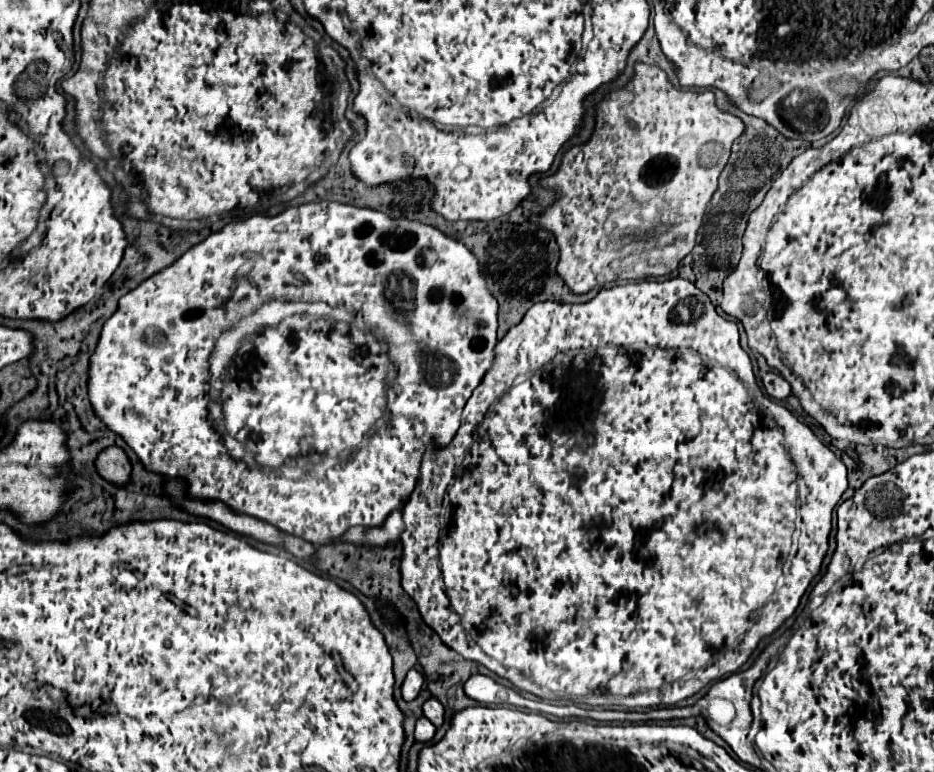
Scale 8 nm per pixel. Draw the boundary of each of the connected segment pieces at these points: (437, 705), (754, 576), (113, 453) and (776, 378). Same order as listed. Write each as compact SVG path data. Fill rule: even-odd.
M429 698L425 704L423 704L423 716L431 720L433 726L441 726L443 720L445 720L445 710L441 706L441 702L437 702L435 698Z
M671 278L671 280L663 280L663 282L639 282L639 284L625 284L625 286L613 286L613 288L603 288L603 290L601 290L601 292L599 292L599 294L597 294L597 296L595 296L595 298L593 298L593 300L589 300L589 302L585 302L585 304L559 304L559 302L539 302L539 304L535 304L535 306L531 306L531 308L529 308L529 310L527 310L527 312L525 312L525 316L523 316L523 320L521 320L521 322L519 322L519 324L517 324L517 326L513 326L513 328L511 328L511 330L509 330L509 332L507 332L507 334L505 334L505 338L503 338L503 340L501 340L501 342L499 342L499 344L497 344L497 362L495 362L495 364L493 364L493 368L491 368L491 370L489 370L489 374L487 374L487 376L485 376L485 378L483 378L483 382L481 382L481 384L479 384L479 386L477 386L477 388L475 388L475 390L473 390L473 396L471 396L471 398L469 398L469 400L467 400L467 404L465 404L465 406L464 406L464 408L463 408L463 412L462 412L462 418L461 418L461 426L459 426L459 430L457 430L457 434L455 434L455 438L453 438L453 442L451 442L451 444L449 444L449 446L447 446L447 448L445 448L445 450L441 450L441 454L435 454L435 456L433 456L433 454L425 454L425 462L423 462L423 464L421 464L421 480L419 480L419 484L417 484L417 488L415 488L415 492L413 492L413 494L411 494L411 498L409 498L409 502L407 502L407 504L405 504L405 508L403 508L403 522L405 522L405 530L403 530L403 532L401 532L401 546L403 546L403 556L401 556L401 586L403 586L403 590L405 590L405 592L407 592L407 594L409 594L409 596L411 596L411 598L413 598L413 600L415 600L415 604L417 604L417 608L419 608L419 614L421 614L421 618L423 618L423 622L425 622L425 624L427 624L427 626L429 626L429 628L431 628L431 630L433 630L433 632L437 632L437 634L439 634L439 638L441 638L441 640L443 640L443 644L445 644L445 646L449 646L449 648L451 648L451 650L455 650L455 652L457 652L457 654L461 654L461 656L463 656L463 658L465 658L465 660L473 660L473 662L479 662L479 664L483 664L483 666L485 666L485 668L489 668L489 670L491 670L491 672L495 672L495 674L497 674L497 676L501 676L501 678L507 678L507 680L511 680L511 682L513 682L513 684L515 684L515 688L519 688L519 690L525 690L525 692L531 692L531 694L535 694L535 696L537 696L537 697L539 697L539 698L541 698L541 699L543 699L543 700L546 700L546 701L553 701L553 700L554 700L554 698L557 698L557 701L566 701L566 702L569 702L569 703L575 703L575 704L578 704L578 705L581 705L581 706L585 706L585 707L602 707L602 708L623 708L623 709L628 709L628 710L636 710L636 709L639 709L639 708L649 708L649 706L673 706L673 704L677 704L677 702L681 702L681 700L685 700L685 698L689 698L689 696L693 696L693 694L697 694L697 692L699 692L699 690L701 690L701 688L705 688L705 686L707 686L707 684L711 684L711 682L713 682L713 680L719 680L719 678L725 678L725 676L729 676L729 674L733 674L733 672L735 672L735 670L739 670L739 668L741 668L741 666L743 666L743 664L745 664L745 662L747 662L747 660L749 660L749 656L751 656L751 654L753 654L753 650L755 650L755 648L757 648L757 644L759 644L759 642L761 642L761 640L763 640L763 638L767 638L767 636L771 636L771 634L773 634L773 632L775 632L775 630L777 630L777 628L779 628L779 626L781 626L781 624L783 624L783 622L785 622L785 620L787 620L787 618L789 618L789 616L791 616L791 614L793 614L793 612L795 612L795 610L797 610L797 606L799 606L799 600L801 600L801 596L803 596L803 594L805 594L805 590L807 590L807 586L809 586L809 584L811 584L811 580L813 580L813 578L815 578L815 576L817 576L817 574L819 574L819 570L821 570L821 564L823 564L823 558L825 558L825 554L827 554L827 548L829 548L829 532L831 532L831 514L833 514L833 508L835 508L835 504L837 504L837 502L839 502L839 500L841 500L841 496L843 496L843 492L845 492L845 490L847 490L847 468L845 468L845 464L843 464L843 462L841 462L841 460L839 460L839 458L837 458L837 456L835 456L835 454L833 454L833 452L831 452L831 450L829 450L829 448L827 448L827 446L825 446L825 444L823 444L823 442L819 442L819 440L817 440L817 436L815 436L815 434L813 434L813 432L811 432L811 428L809 428L809 426L807 426L807 424L803 424L803 422L799 422L799 420L797 420L797 418L795 418L795 416L793 416L793 414L791 414L791 412L789 412L789 410L787 410L787 408L785 408L785 406L781 406L781 404L777 404L777 402L773 402L773 400L771 400L771 398L767 398L767 396L765 396L765 394L763 394L763 392L761 392L761 388L759 388L759 386L757 386L757 380L755 380L755 374L753 374L753 368L751 368L751 360L749 360L749 356L747 356L747 352L745 352L745 350L743 350L743 348L741 348L741 344L739 344L739 328L737 328L737 324L735 324L735 322L731 322L731 320L725 320L725 318L721 318L721 316L719 316L719 314L717 314L717 310L715 310L715 306L713 306L713 304L711 304L711 300L709 300L709 298L707 298L707 296L705 296L705 294L703 294L703 292L701 292L701 290L699 290L699 288L695 288L695 284L691 284L691 282L689 282L689 280L683 280L683 278ZM480 425L481 425L481 444L472 444L472 443L473 443L473 442L474 442L474 441L475 441L475 440L476 440L476 439L477 439L477 437L478 437L478 435L477 435L477 430L478 430L478 427L479 427L479 426L480 426ZM447 486L449 486L449 494L447 494L447 498L449 498L449 506L447 506L447 518L445 518L445 524L443 524L443 530L441 530L441 534L439 534L439 531L440 531L440 523L439 523L439 516L441 516L441 506L443 506L443 498L445 498L445 492L447 492ZM797 510L799 510L799 516L801 516L801 522L803 522L803 528L801 528L801 540L799 540L799 550L797 550L797 556L795 556L795 558L793 558L793 562L791 562L791 566L789 566L789 562L787 562L787 554L789 554L789 550L791 550L791 536L793 536L793 532L795 532L795 520L797 520Z
M111 446L107 450L103 450L95 462L97 472L101 474L101 478L105 478L111 484L117 486L125 486L129 482L131 476L131 464L125 456L125 452L117 446Z
M775 372L763 374L763 386L765 386L767 394L775 400L787 400L793 394L791 384L781 374L775 374Z

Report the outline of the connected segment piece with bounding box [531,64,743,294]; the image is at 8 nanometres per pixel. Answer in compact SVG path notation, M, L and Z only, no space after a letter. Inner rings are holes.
M635 64L635 78L622 89L608 91L595 105L595 111L596 123L591 140L583 146L571 148L563 156L559 172L541 180L543 186L559 190L561 200L547 208L543 216L531 218L533 224L545 226L555 234L561 248L557 270L575 294L585 294L595 286L607 286L615 276L617 280L643 280L671 274L693 250L697 230L703 226L705 206L717 190L717 180L729 160L731 144L743 132L743 122L737 116L721 112L715 106L713 92L695 94L677 90L669 84L659 66L649 64ZM607 112L619 112L621 124L613 124L607 118ZM625 208L627 230L619 230L617 218Z

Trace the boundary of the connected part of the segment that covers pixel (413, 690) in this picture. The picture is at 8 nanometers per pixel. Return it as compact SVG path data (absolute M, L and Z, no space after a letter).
M409 670L403 684L401 684L401 698L405 702L417 698L419 690L421 690L421 684L423 684L423 676L417 672L417 670Z

